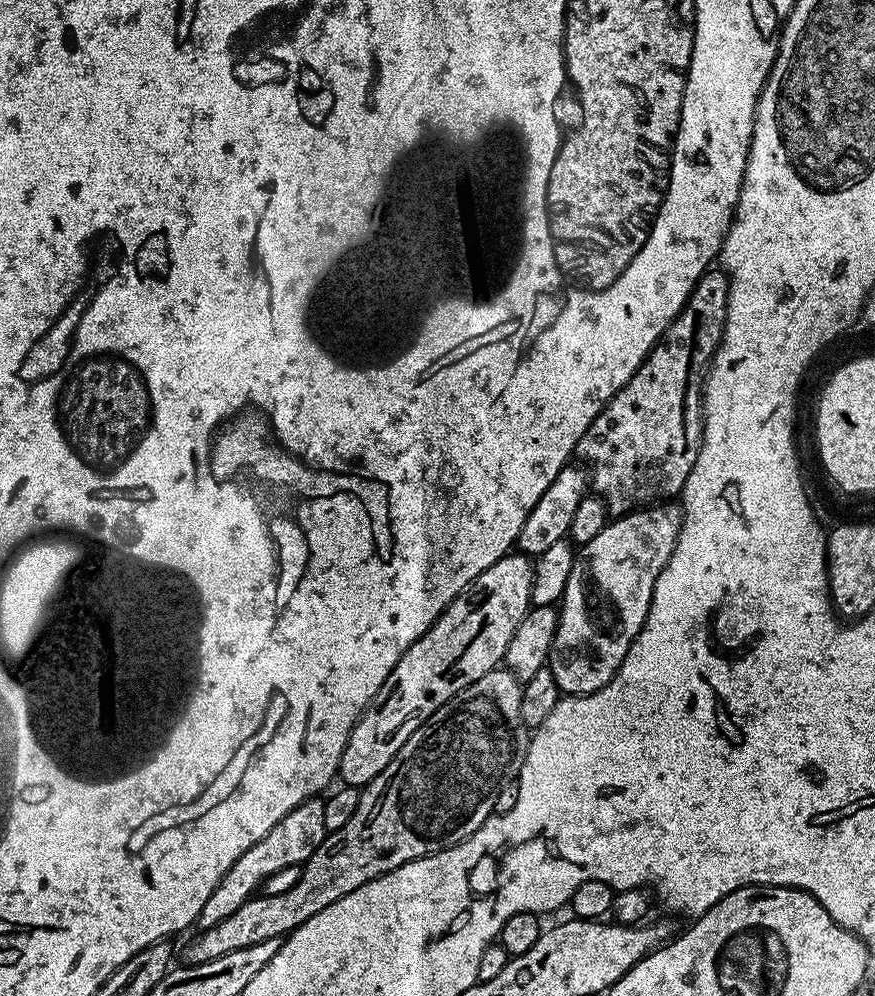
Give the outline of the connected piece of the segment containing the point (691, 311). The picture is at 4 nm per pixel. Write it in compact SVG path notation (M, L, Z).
M712 266L704 277L696 283L683 310L674 318L671 326L664 331L664 337L650 350L650 354L638 366L638 370L610 398L608 405L590 422L586 434L578 442L575 455L584 460L592 460L590 484L604 500L609 513L619 518L633 510L649 507L657 502L668 502L679 497L684 491L686 478L698 462L700 447L704 441L704 410L702 407L702 388L699 383L692 384L692 339L696 327L704 327L704 340L709 346L720 343L724 334L724 323L728 313L728 283L730 277L723 267Z

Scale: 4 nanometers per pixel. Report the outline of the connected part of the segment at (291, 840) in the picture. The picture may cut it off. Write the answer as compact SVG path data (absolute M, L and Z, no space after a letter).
M320 798L302 801L294 806L294 810L290 810L290 814L286 814L286 818L282 818L282 822L278 822L278 826L270 830L270 834L266 834L266 838L254 842L254 846L250 846L250 850L246 850L246 854L242 854L242 858L238 858L238 862L234 862L234 866L230 866L226 874L222 874L214 894L210 894L210 899L202 906L195 927L203 930L218 926L222 918L230 918L230 914L234 914L238 906L257 895L263 889L266 878L278 874L278 870L286 870L286 866L304 865L310 854L314 854L314 850L322 846L329 833L325 825L324 803Z

